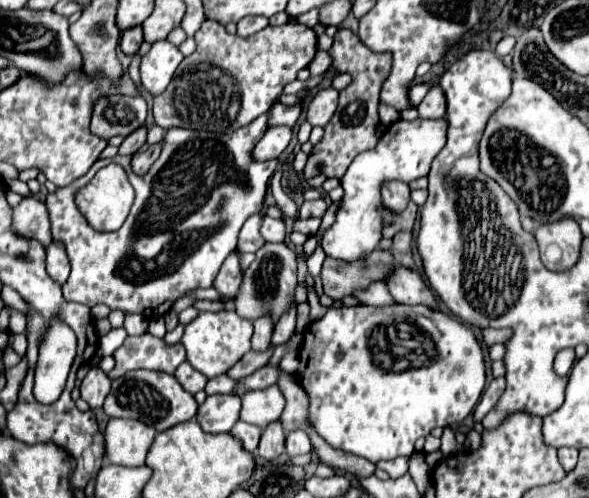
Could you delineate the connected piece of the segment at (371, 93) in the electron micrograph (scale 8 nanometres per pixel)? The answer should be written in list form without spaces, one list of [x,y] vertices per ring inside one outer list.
[[[340,28],[336,32],[334,44],[328,50],[328,54],[332,56],[332,68],[336,72],[350,74],[354,80],[352,80],[352,84],[348,88],[344,88],[340,92],[340,104],[338,104],[336,114],[332,116],[332,120],[324,128],[326,130],[324,140],[314,146],[312,154],[308,158],[308,164],[304,168],[306,178],[314,178],[318,174],[326,174],[328,178],[342,178],[344,172],[348,170],[350,162],[360,152],[370,150],[370,148],[374,148],[378,144],[376,124],[378,124],[380,88],[382,88],[386,76],[390,74],[390,66],[392,66],[392,56],[388,52],[386,54],[374,54],[348,28]]]

